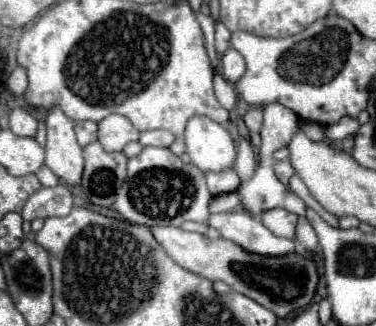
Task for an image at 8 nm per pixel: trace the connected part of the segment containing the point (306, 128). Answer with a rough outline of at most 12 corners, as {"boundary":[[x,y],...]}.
{"boundary":[[309,121],[302,130],[312,141],[325,137],[326,127]]}

